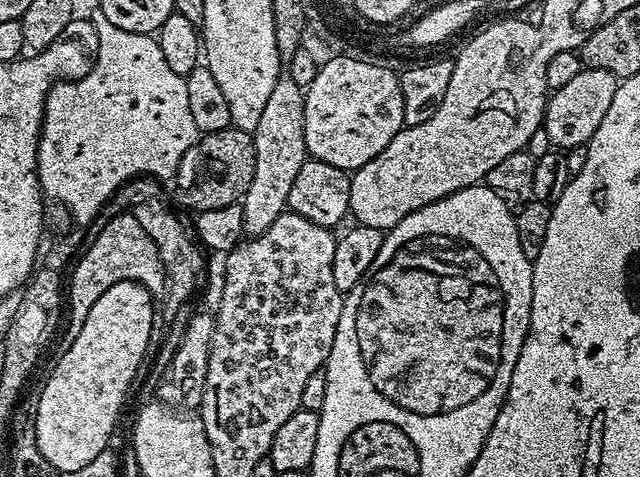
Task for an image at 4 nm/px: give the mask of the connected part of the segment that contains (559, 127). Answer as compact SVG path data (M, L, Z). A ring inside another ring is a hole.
M583 68L580 76L564 84L564 88L553 91L546 102L544 119L551 147L565 152L573 146L585 146L604 121L608 107L612 104L612 96L616 96L619 81L616 76L612 76L612 72Z

